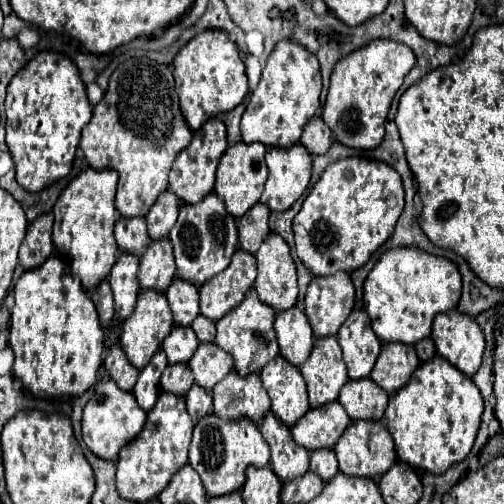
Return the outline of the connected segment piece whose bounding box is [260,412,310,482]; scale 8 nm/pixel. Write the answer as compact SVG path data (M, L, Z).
M272 412L262 418L260 432L272 450L272 470L284 482L294 480L308 472L310 468L310 452L292 440L290 428L278 420Z

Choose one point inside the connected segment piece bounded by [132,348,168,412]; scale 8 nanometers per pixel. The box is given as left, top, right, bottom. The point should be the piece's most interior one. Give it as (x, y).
(147, 388)

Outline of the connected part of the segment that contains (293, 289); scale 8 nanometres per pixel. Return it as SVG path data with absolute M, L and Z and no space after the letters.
M270 232L254 256L258 260L258 276L254 282L258 298L276 310L292 308L298 296L296 266L284 238Z

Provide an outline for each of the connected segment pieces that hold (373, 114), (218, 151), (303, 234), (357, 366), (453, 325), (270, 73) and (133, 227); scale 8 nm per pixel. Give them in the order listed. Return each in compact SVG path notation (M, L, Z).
M378 38L340 58L330 76L330 88L324 104L324 122L334 138L350 148L372 150L384 138L384 120L392 106L394 94L404 82L404 76L414 66L414 52L388 38Z
M210 118L202 124L200 130L194 132L192 142L178 154L174 160L174 166L170 170L170 190L186 204L198 202L204 198L212 188L214 188L214 176L216 168L220 162L220 156L226 152L228 142L226 142L226 126L218 118Z
M342 158L332 162L320 176L320 180L312 186L308 198L302 204L302 210L296 214L292 222L296 254L304 262L304 266L316 276L330 276L334 272L346 270L352 272L364 266L370 256L392 236L398 216L404 208L404 188L398 172L384 162L368 160L368 158Z
M354 310L340 326L338 342L350 378L368 378L380 354L380 340L372 330L366 310Z
M458 310L436 314L432 340L436 344L436 352L466 376L472 376L480 368L484 334L472 316Z
M280 40L272 54L266 60L266 66L262 70L260 84L252 92L246 110L240 120L240 132L242 140L262 142L264 146L278 146L288 148L296 144L302 136L304 124L316 114L320 106L320 64L316 58L294 40Z
M144 216L134 218L118 218L114 226L114 236L122 252L132 252L134 256L142 256L144 248L150 244L150 236L146 232Z

